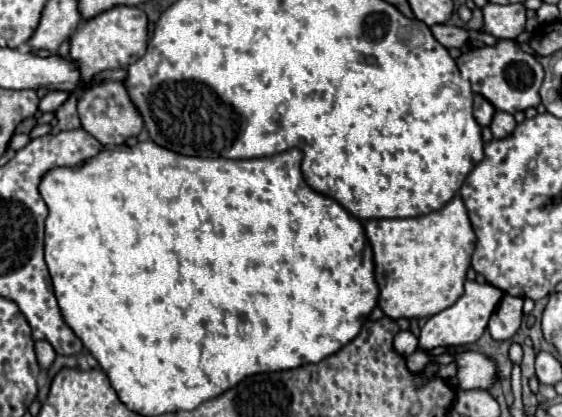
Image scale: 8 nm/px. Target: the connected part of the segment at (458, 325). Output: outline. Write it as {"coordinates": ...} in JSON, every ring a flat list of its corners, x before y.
{"coordinates":[[466,281,464,283,464,295,448,309,440,311,438,315,430,317,426,325,420,329,418,337,418,351,432,351,436,347,462,347,478,341,482,333,486,331,488,319,494,313,496,305,502,299,502,291,490,283,476,283,476,281]]}

